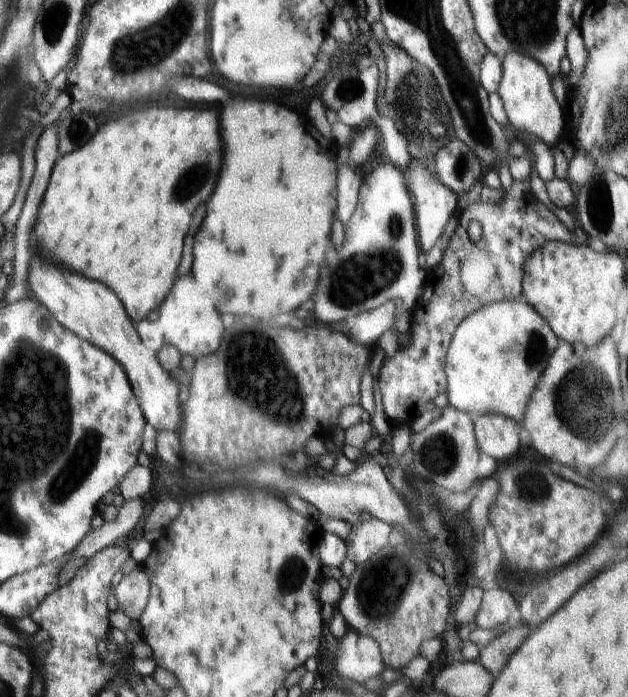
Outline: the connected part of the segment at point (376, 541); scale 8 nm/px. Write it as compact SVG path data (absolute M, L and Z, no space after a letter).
M372 517L369 520L356 520L351 526L347 544L347 558L355 564L366 562L372 554L388 546L388 536L392 526L383 520Z

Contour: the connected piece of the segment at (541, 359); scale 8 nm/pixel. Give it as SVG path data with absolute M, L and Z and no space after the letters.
M524 299L480 307L460 322L449 344L445 360L447 404L473 417L488 413L504 415L522 426L526 407L557 344L558 337L550 325Z

